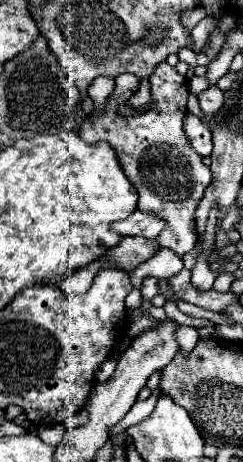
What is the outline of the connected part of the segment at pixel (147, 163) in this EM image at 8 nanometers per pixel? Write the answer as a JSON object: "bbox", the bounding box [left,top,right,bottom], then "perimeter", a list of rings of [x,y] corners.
{"bbox":[79,61,211,257],"perimeter":[[[163,61],[159,63],[159,67],[155,67],[149,83],[155,107],[143,111],[141,115],[123,117],[119,115],[119,105],[125,103],[127,91],[135,91],[135,75],[117,75],[115,89],[105,103],[105,111],[99,115],[89,115],[83,121],[79,135],[87,143],[107,141],[115,149],[127,179],[131,179],[131,185],[139,193],[137,209],[143,213],[153,213],[167,223],[167,227],[159,233],[159,247],[167,247],[183,257],[197,245],[195,207],[199,205],[205,187],[211,183],[211,171],[201,163],[201,155],[191,147],[183,133],[189,95],[187,79],[179,75],[177,69],[167,61]]]}

